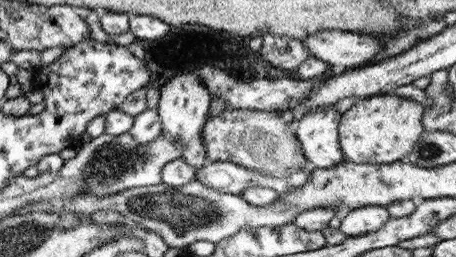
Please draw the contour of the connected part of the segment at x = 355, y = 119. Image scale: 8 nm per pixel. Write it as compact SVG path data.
M392 92L358 98L345 113L340 114L337 133L338 144L343 157L356 164L390 164L404 161L405 156L411 151L413 144L424 130L422 126L423 112L424 107L419 102L395 96Z

